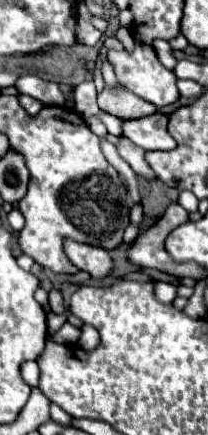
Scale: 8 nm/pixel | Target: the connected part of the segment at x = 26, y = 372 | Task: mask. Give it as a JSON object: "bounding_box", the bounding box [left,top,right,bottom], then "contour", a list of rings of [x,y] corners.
{"bounding_box":[21,361,40,388],"contour":[[[26,361],[21,366],[21,375],[26,384],[28,384],[31,388],[37,387],[40,379],[40,370],[35,361]]]}

